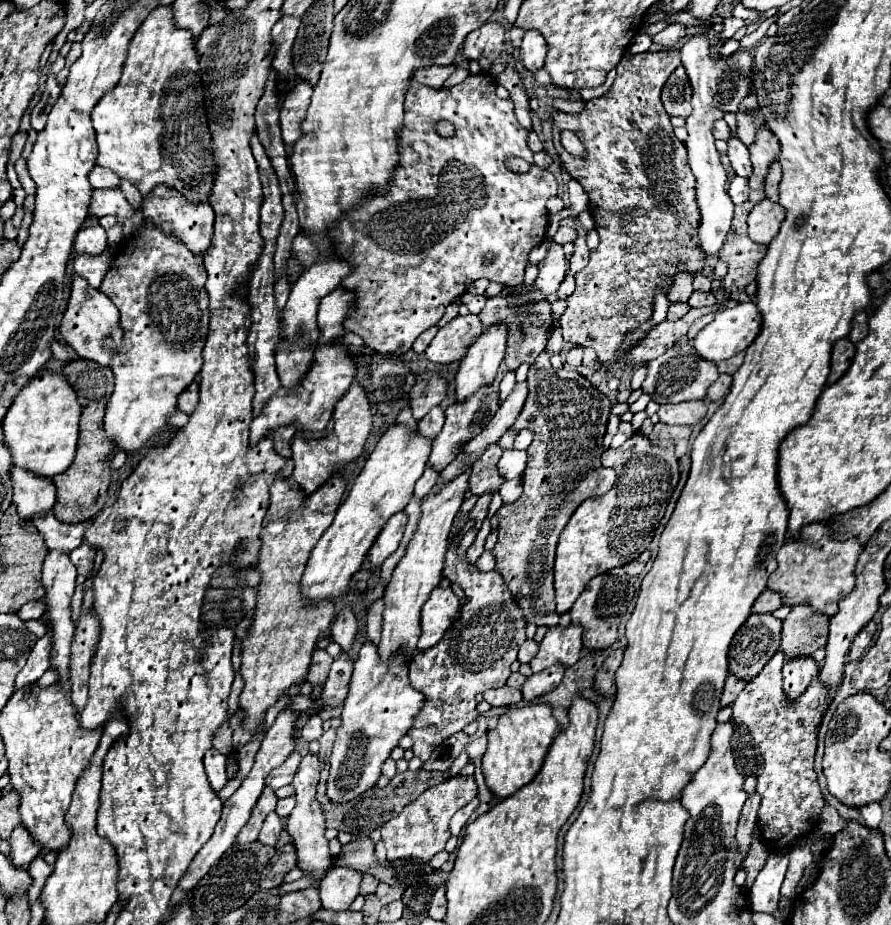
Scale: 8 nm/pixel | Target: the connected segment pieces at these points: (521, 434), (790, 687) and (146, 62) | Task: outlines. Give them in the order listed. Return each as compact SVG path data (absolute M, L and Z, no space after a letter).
M518 430L516 438L514 438L514 448L516 450L526 450L532 442L532 436L534 436L532 430Z
M794 658L794 662L784 660L784 690L790 702L798 700L814 676L818 674L818 664L814 658Z
M160 6L156 10L150 12L150 16L142 22L142 26L136 30L134 38L128 44L128 52L126 52L126 60L122 64L122 76L120 82L116 84L116 88L102 97L102 102L98 102L98 106L94 108L92 114L92 124L96 130L96 142L98 142L98 158L96 164L110 168L114 174L118 174L122 180L132 182L140 192L152 192L158 184L170 186L174 190L178 190L188 202L208 202L212 188L214 188L214 180L216 180L216 158L212 154L212 134L208 128L208 118L206 118L206 106L204 106L204 86L202 86L202 78L200 78L200 66L198 66L198 58L196 58L196 50L194 50L194 42L192 42L192 34L186 30L180 30L174 26L172 22L172 12L170 6Z

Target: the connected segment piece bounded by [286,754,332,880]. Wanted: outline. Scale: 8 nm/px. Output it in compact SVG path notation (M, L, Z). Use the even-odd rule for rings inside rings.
M306 754L294 774L292 786L296 790L296 806L288 818L286 830L292 836L292 842L298 852L298 866L304 872L314 872L316 880L322 878L322 874L332 866L332 856L328 852L328 840L324 838L324 810L322 804L316 800L316 786L320 780L320 760L316 754Z

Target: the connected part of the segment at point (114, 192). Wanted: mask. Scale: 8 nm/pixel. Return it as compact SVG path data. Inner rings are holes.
M112 188L112 190L94 190L92 198L90 198L88 214L96 216L96 218L112 214L118 220L124 220L124 218L130 218L130 214L134 214L134 208L126 202L124 194L118 188Z

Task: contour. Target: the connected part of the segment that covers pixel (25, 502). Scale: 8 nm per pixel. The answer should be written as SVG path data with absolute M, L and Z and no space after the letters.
M12 468L14 496L12 502L18 508L20 518L32 520L38 514L52 512L52 500L56 500L56 488L52 482L42 482L34 474L22 474L22 470Z

